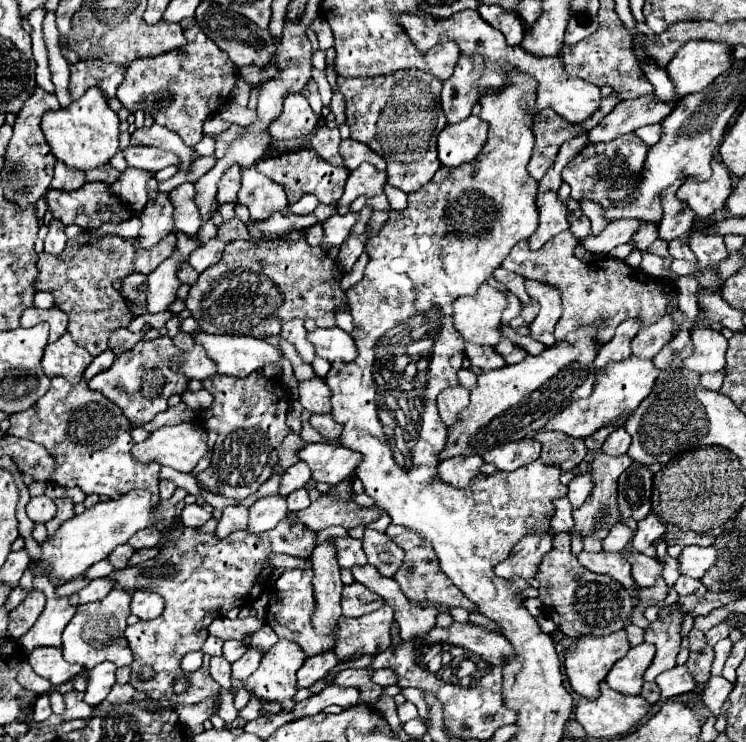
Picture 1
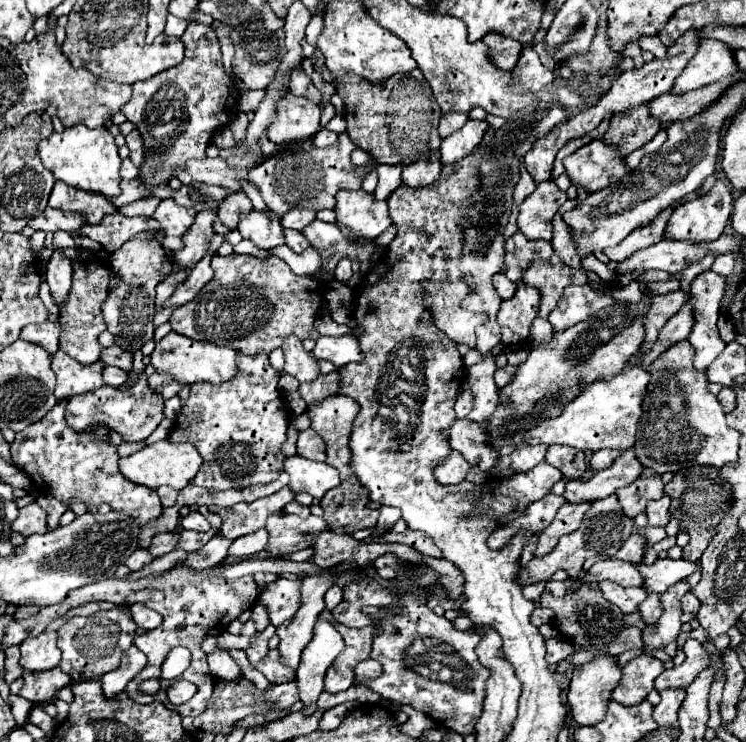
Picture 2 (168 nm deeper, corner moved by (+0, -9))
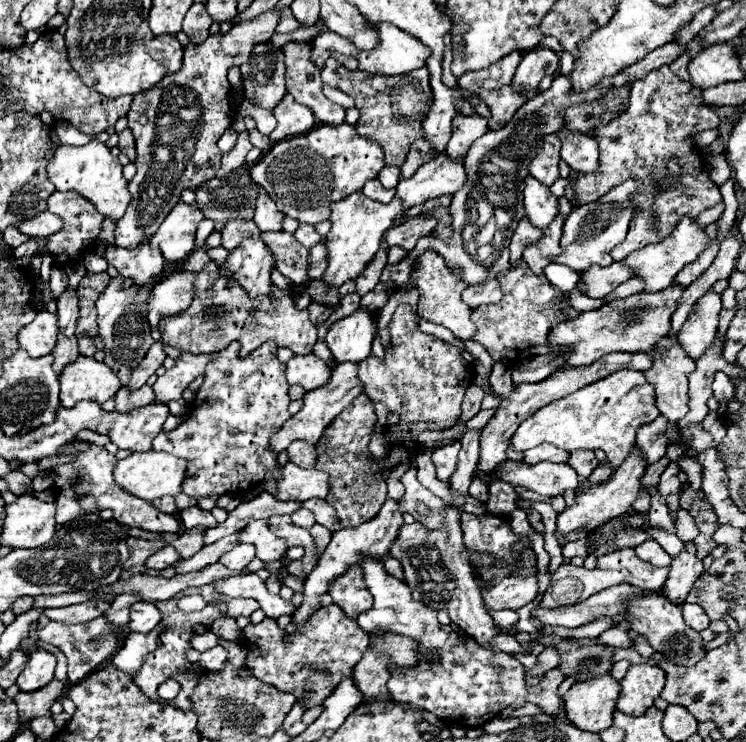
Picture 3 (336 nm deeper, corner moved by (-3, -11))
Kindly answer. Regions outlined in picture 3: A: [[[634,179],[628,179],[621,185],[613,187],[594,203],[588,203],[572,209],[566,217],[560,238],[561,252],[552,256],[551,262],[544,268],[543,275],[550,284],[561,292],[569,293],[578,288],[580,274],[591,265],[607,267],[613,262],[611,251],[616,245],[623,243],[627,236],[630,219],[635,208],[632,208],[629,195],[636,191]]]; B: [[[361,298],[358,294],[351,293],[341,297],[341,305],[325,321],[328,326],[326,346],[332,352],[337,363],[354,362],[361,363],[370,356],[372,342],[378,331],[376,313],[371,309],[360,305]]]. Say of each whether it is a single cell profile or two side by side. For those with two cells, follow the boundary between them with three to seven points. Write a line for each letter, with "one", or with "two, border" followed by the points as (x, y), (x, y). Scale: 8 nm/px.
A: two, border (551, 262), (565, 264), (578, 272)
B: two, border (361, 306), (343, 318), (338, 319), (329, 329)

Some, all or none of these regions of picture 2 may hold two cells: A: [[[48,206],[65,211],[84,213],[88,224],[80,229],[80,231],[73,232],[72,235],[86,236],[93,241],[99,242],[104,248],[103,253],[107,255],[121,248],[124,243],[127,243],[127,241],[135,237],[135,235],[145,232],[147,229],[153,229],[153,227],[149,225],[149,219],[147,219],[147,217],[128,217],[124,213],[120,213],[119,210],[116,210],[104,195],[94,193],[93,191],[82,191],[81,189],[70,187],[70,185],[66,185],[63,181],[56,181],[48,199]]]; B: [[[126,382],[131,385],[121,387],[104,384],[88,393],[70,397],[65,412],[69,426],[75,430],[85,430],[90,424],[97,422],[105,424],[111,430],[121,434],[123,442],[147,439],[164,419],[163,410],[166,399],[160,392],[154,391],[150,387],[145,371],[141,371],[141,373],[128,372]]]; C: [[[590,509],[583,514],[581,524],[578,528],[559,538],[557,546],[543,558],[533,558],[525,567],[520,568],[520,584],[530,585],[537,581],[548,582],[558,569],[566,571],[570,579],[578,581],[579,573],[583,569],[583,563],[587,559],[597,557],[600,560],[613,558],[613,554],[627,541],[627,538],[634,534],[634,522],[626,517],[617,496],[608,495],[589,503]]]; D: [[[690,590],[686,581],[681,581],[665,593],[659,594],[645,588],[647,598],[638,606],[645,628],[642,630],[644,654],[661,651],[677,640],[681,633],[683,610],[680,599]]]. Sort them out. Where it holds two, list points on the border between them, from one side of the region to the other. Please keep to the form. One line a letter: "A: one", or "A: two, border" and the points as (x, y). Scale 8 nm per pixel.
A: two, border (115, 210), (107, 213), (95, 224), (88, 224)
B: one
C: one
D: two, border (661, 594), (660, 603), (663, 612), (654, 623), (647, 624)

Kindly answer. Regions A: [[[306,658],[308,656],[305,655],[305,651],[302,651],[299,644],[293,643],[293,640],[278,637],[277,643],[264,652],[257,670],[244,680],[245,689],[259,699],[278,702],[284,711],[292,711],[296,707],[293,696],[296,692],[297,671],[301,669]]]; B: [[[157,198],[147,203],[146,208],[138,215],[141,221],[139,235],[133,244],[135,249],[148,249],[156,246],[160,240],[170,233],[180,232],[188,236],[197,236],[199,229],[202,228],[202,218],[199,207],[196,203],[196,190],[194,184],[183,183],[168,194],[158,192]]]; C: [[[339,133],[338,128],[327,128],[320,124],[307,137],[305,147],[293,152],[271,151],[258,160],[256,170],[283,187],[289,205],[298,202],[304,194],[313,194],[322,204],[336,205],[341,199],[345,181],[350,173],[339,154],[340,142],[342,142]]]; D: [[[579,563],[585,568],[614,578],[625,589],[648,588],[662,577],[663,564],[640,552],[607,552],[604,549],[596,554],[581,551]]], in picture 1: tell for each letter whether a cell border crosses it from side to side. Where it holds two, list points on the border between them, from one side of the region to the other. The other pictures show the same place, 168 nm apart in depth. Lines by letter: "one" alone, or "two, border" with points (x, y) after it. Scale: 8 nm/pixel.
A: one
B: two, border (168, 194), (167, 198), (172, 205), (173, 229), (175, 231)
C: two, border (306, 146), (310, 146), (322, 159), (331, 164), (343, 165)
D: two, border (620, 553), (630, 565), (630, 576), (635, 587)

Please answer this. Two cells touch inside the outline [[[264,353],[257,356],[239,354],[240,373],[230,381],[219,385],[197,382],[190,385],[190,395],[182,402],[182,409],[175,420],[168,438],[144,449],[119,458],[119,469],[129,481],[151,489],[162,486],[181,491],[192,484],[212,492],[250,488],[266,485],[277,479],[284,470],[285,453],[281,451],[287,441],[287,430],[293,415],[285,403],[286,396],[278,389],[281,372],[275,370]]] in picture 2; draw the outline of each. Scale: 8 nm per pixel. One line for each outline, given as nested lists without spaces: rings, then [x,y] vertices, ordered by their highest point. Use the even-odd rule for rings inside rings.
[[[264,353],[257,356],[239,354],[240,373],[230,381],[219,385],[197,382],[190,385],[190,395],[182,402],[182,409],[175,420],[170,441],[192,443],[201,455],[202,464],[190,484],[212,492],[250,488],[254,485],[266,485],[277,479],[284,470],[285,453],[281,451],[287,441],[287,430],[293,421],[293,415],[285,403],[286,396],[278,389],[281,372],[275,370]]]
[[[169,438],[151,443],[128,457],[119,458],[119,469],[122,475],[133,483],[156,490],[162,486],[168,486],[176,491],[181,491],[190,484],[193,476],[201,468],[201,464],[201,455],[192,443],[177,443],[170,441]]]

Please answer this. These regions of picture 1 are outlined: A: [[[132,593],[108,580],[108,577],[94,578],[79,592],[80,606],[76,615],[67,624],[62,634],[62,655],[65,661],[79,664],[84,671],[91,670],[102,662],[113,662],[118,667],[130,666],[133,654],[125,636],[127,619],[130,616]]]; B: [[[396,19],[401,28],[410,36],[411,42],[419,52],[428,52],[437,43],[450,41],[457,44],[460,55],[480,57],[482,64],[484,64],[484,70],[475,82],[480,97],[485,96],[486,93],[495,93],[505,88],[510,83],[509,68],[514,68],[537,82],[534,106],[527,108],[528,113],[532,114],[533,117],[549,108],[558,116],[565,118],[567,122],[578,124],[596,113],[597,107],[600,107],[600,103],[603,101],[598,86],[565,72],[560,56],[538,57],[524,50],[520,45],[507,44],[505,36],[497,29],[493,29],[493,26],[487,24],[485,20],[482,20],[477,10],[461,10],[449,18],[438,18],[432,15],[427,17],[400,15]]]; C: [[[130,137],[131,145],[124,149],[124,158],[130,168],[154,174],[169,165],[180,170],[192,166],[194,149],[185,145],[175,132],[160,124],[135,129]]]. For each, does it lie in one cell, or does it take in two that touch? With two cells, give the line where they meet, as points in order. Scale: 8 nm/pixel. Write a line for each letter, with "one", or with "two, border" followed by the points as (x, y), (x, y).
A: two, border (116, 587), (101, 599), (80, 604)
B: one
C: two, border (130, 146), (156, 146), (172, 151), (177, 156), (178, 166)

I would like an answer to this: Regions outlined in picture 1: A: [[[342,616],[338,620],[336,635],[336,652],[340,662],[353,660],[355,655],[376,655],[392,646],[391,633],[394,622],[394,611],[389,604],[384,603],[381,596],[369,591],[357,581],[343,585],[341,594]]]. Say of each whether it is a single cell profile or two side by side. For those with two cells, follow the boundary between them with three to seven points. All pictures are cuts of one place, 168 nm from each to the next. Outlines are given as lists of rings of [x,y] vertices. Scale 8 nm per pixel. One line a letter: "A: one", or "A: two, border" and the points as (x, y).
A: two, border (384, 605), (353, 618), (342, 615)

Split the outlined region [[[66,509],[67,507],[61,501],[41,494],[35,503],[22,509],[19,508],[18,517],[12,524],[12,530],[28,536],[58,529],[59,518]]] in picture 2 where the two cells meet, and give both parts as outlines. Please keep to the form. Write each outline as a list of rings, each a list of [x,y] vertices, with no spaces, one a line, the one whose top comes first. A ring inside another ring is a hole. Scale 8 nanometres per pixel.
[[[46,494],[37,497],[36,503],[47,512],[48,530],[59,528],[59,518],[65,513],[67,507],[61,501]]]
[[[36,502],[22,509],[19,508],[18,517],[12,524],[12,530],[24,536],[45,533],[48,531],[47,512]]]

